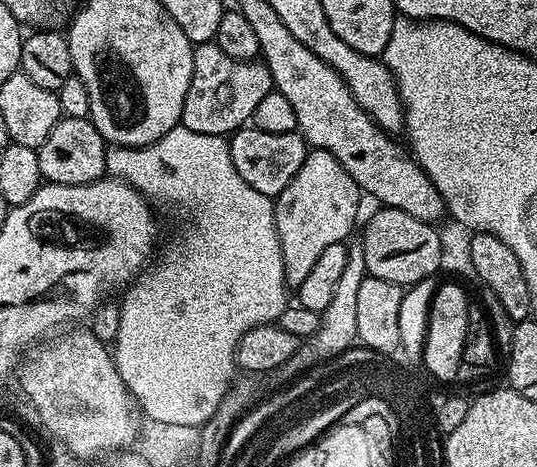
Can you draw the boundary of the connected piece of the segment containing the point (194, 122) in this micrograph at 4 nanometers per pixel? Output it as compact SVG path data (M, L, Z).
M216 43L195 44L192 59L192 83L188 87L188 95L184 99L184 111L180 123L184 127L188 127L188 131L200 131L204 135L220 137L233 134L253 118L260 99L264 99L264 95L268 95L273 89L274 80L270 77L268 67L261 60L237 61Z

